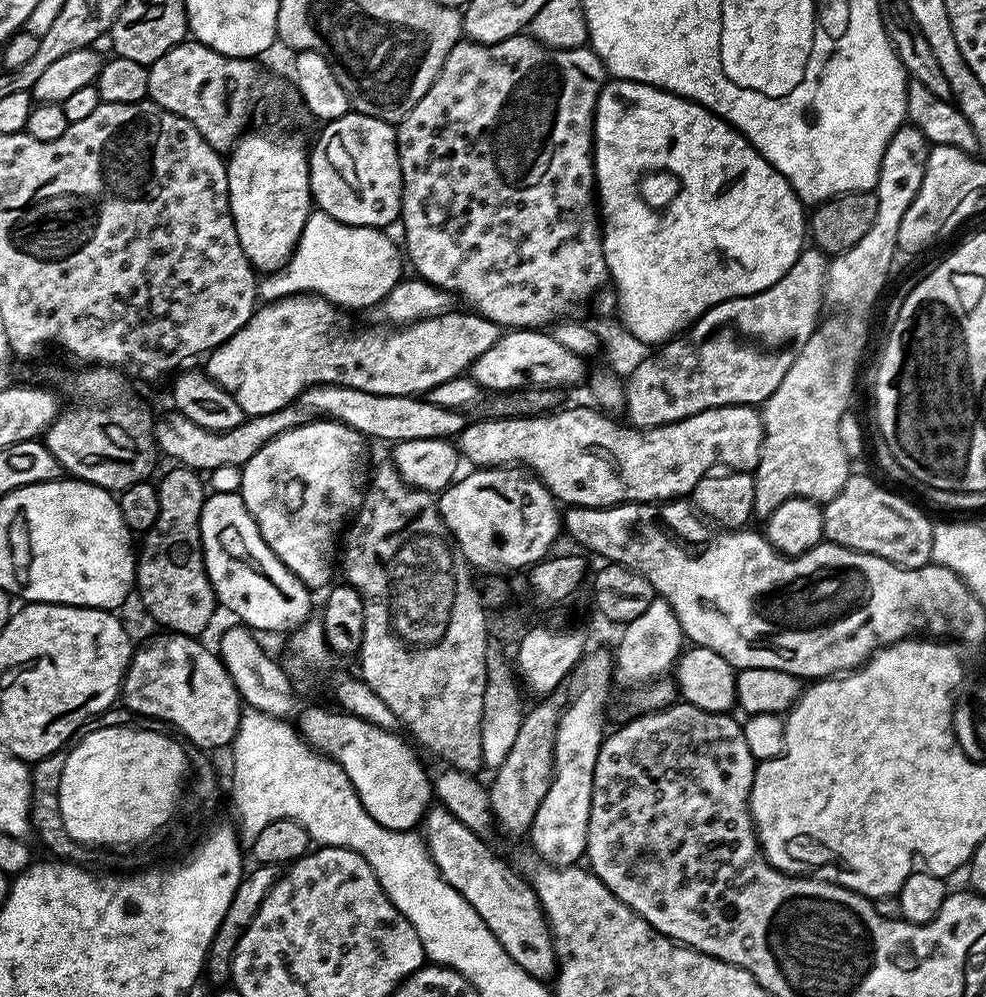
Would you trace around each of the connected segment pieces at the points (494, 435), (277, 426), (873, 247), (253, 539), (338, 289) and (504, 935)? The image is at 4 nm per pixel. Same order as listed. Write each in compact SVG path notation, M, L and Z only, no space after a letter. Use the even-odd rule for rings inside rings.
M731 404L728 407L712 407L700 411L690 418L680 419L678 422L663 424L660 427L648 429L635 429L627 425L614 424L609 415L602 413L599 409L590 406L574 406L566 410L549 414L538 415L501 415L500 420L475 420L473 419L462 429L458 437L458 447L461 457L468 460L476 468L502 468L505 466L523 466L529 473L535 475L537 480L541 480L550 489L552 495L564 506L575 506L578 508L612 508L615 504L655 504L666 500L679 500L687 497L698 486L698 482L703 476L709 475L713 471L715 464L720 463L721 469L733 472L752 472L760 461L761 447L764 444L764 422L761 413L753 406L746 404Z
M289 406L282 410L274 410L274 414L247 417L241 424L234 426L234 430L215 432L198 426L198 422L190 422L190 418L186 418L180 412L169 410L161 420L159 417L155 421L154 431L156 433L156 446L161 457L169 456L172 462L181 468L190 468L193 472L210 474L214 470L218 470L218 466L243 466L246 462L250 462L250 458L254 458L254 454L258 454L258 450L262 450L262 446L266 446L268 442L278 438L280 434L286 434L288 430L294 430L298 426L309 423L309 420L309 413L305 412L303 408Z
M911 126L900 128L890 138L890 142L886 146L886 154L882 154L878 182L874 189L878 198L878 215L874 217L874 226L870 226L866 238L854 242L854 246L850 246L850 250L829 259L828 281L824 287L824 295L829 305L837 304L840 308L868 308L879 298L880 291L883 290L884 283L888 280L888 271L891 270L896 256L898 257L898 229L902 223L902 217L906 215L906 210L910 210L910 202L914 202L914 198L918 198L918 190L922 187L922 174L926 174L926 158L929 147L929 142L923 133Z
M212 492L200 515L204 569L221 609L229 608L241 625L257 633L291 633L313 615L313 593L266 546L239 492Z
M319 208L315 209L308 216L306 226L303 227L302 238L296 244L286 267L265 275L259 281L259 297L263 301L271 302L288 296L315 295L346 310L349 310L348 308L374 308L388 296L404 276L402 273L404 258L401 249L398 244L397 246L394 244L388 234L380 228L350 226L348 223L338 222L336 218L331 218L330 214L326 214Z
M443 806L428 809L422 821L422 835L442 878L446 878L446 882L450 882L450 886L454 886L454 890L478 910L478 918L482 918L494 938L502 942L506 954L510 954L526 974L543 981L551 979L557 971L558 961L547 920L531 883L513 865L511 868L506 861L499 860L484 845L487 844L485 837L462 826L462 822Z

